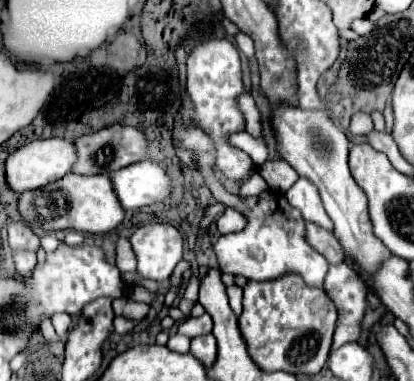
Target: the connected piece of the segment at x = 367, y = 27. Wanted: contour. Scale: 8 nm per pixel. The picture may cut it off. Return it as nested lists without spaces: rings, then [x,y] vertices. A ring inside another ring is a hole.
[[[363,17],[361,19],[355,20],[355,22],[351,24],[351,28],[358,35],[367,36],[367,34],[371,34],[371,32],[375,30],[375,24],[370,21],[368,17]]]

